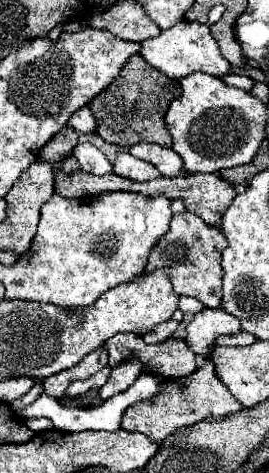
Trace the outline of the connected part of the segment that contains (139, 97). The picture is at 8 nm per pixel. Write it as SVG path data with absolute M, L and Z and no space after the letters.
M139 54L131 56L127 64L121 68L119 76L101 92L89 108L97 120L95 134L105 142L129 148L137 142L153 142L163 148L171 148L171 134L165 128L165 112L173 98L179 94L179 82L167 78L159 70L153 70Z

